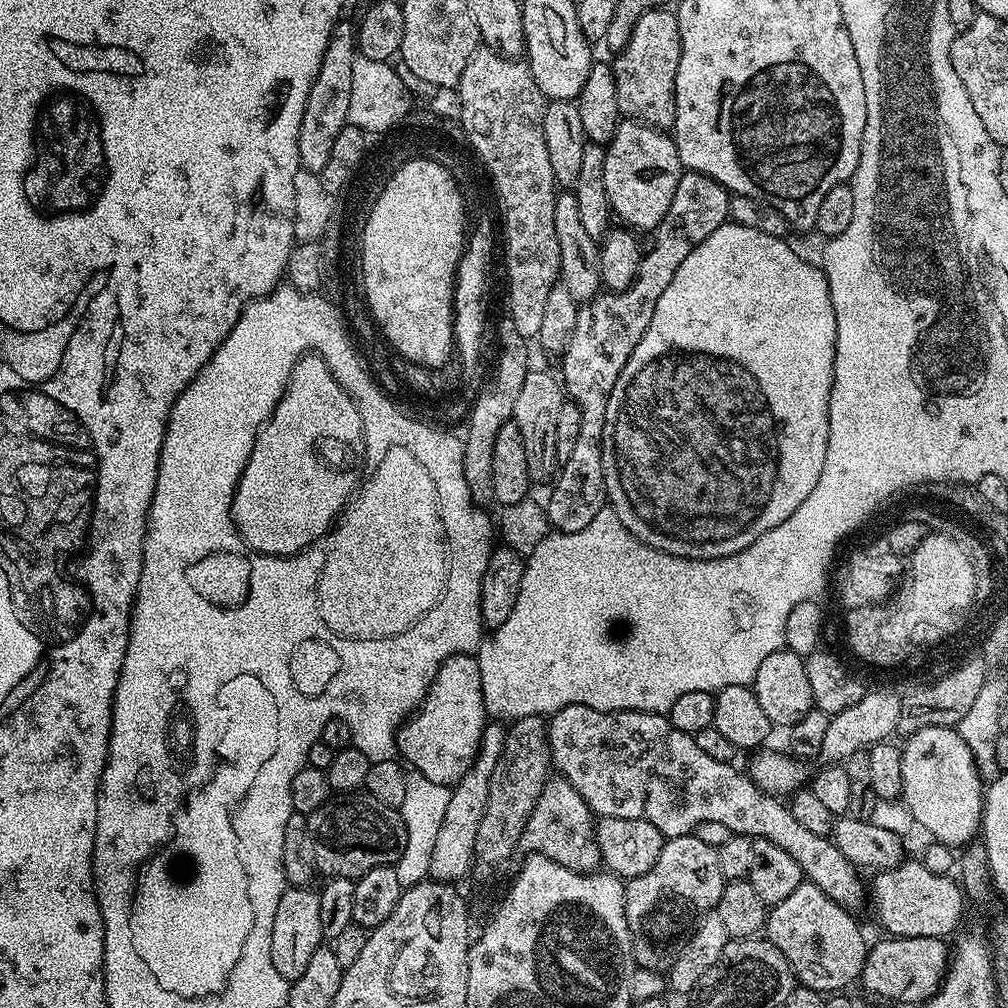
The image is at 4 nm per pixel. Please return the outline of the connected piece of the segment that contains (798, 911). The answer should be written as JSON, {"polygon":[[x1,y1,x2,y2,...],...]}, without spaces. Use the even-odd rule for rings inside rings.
{"polygon":[[805,882,784,901,771,905,766,938,782,950,803,987,821,994,836,994,847,984,855,985,859,981,868,957,869,941,864,941,852,916,855,915,849,909,831,900,818,886]]}

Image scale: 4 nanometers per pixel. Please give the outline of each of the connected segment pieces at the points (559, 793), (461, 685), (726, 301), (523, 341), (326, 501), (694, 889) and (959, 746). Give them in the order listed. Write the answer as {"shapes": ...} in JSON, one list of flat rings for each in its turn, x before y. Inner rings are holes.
{"shapes":[[[550,778,520,835,519,847,528,854,539,854,575,872,594,872,601,867,596,845,596,820,588,803,562,778]],[[475,655,451,656,442,662,420,707,401,724,396,747,415,771,431,782,451,786,470,770,480,749,485,723,482,678]],[[726,222,718,226,706,242,694,246,694,250,686,254,682,266,678,266,662,298,658,298,654,318,650,318,650,326,646,334,642,334,642,342,634,346,634,354,630,354,626,366,622,366,622,374,618,374,618,382,614,382,610,402,606,402,606,426,602,430,600,445,607,503,614,514,622,518,622,526,626,526,630,534,672,556,713,560,746,550,746,546,758,542,766,530,774,530,774,526,786,522,786,518,790,518,790,514,794,514,794,510,798,510,803,500,809,497,810,490,818,483,818,474,822,474,830,434,836,315,823,267,816,265,815,268,807,264,788,242,779,236,762,234,762,230,750,230,750,226]],[[502,322,498,325,498,345,501,350,499,363,490,368,480,391,473,402,471,415,473,428,468,444,468,458,464,466,467,488,470,490,474,504,487,505,493,496,494,442,498,438,498,430,514,414,514,402,518,402,518,393,522,390,522,382,526,382,526,374,530,371,528,364,529,341,518,330,514,330,512,322]],[[307,354,294,366,292,377,288,380,286,390,278,402,278,406,272,411,272,417,262,425,260,433,256,436,254,450,246,462,244,471,240,475,240,481,236,484,236,492,232,496,232,504,236,508,236,520,240,520,240,528,244,528,244,536,256,544,256,553,261,556,295,556,297,552,311,546,318,537,323,536,338,517,343,513,350,497,353,495,355,486,362,476,362,465,365,463,364,451,364,423,358,414,358,406,346,394,346,390,330,374,330,366,326,366,324,357,319,354]],[[693,834,665,839,658,862,624,885,624,913,632,935,633,961,646,970,667,973,690,929,705,912,715,909,725,883,722,870,718,870,716,849,706,846,702,838]],[[925,724,911,733,905,744,902,744,902,803,912,815,913,821,920,824,932,835,933,841,963,846,973,843,982,828,984,814,985,785,980,779,970,746,962,742,955,727,943,728,940,724]]]}

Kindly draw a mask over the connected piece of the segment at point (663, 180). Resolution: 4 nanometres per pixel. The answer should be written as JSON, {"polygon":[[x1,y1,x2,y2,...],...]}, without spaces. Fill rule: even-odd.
{"polygon":[[624,118,604,153,606,194,613,213,633,229,656,229,662,218,666,218,666,210,670,210,670,202,674,202,674,190,678,190,680,176,686,170,678,158,675,139,667,131]]}

